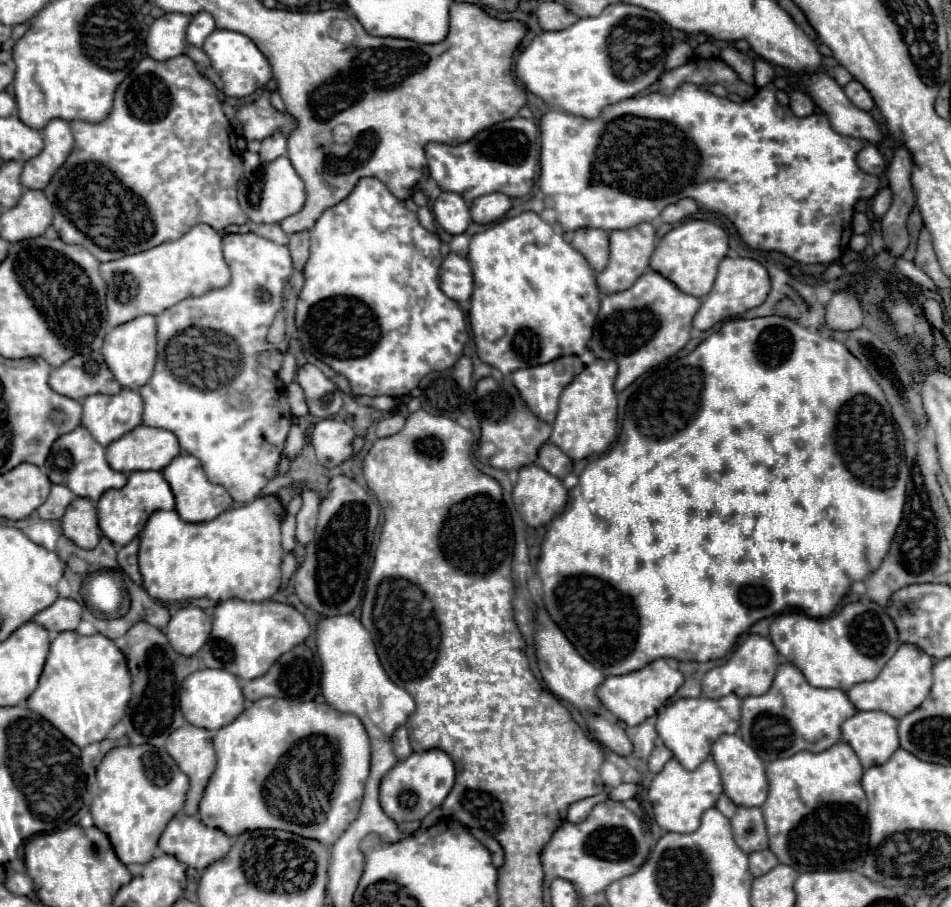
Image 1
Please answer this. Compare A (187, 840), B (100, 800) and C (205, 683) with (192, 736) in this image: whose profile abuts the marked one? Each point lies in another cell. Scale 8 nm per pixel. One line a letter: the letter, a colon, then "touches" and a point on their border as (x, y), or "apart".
A: touches (189, 814)
B: touches (183, 772)
C: touches (197, 726)

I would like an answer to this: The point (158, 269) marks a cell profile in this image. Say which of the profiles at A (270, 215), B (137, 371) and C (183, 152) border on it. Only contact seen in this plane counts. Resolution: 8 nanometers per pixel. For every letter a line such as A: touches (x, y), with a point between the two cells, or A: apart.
A: apart
B: touches (132, 318)
C: touches (167, 240)

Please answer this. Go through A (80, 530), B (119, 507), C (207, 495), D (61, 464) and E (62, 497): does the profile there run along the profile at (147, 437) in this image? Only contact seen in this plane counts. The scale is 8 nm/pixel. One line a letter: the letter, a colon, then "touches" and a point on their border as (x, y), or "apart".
A: apart
B: touches (146, 470)
C: touches (168, 461)
D: touches (111, 466)
E: apart

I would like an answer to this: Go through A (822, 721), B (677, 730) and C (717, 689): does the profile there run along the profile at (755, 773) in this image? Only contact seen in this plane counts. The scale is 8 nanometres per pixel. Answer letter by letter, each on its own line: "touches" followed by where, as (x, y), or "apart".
A: touches (746, 742)
B: touches (722, 734)
C: apart

